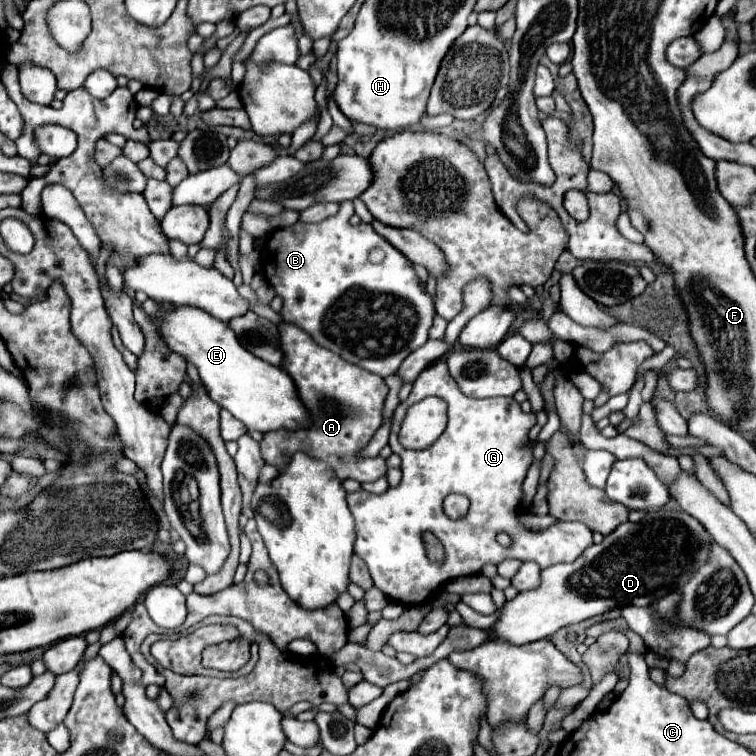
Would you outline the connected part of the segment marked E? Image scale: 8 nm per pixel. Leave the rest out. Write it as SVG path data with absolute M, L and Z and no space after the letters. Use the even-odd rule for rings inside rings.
M145 300L143 310L157 326L165 346L199 370L209 398L241 420L247 430L299 430L309 424L307 410L297 396L291 376L283 368L267 364L245 350L227 322L197 310L197 306L173 306L173 310L165 310L155 300Z

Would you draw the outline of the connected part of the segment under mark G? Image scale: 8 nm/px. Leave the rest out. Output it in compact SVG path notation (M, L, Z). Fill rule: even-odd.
M443 360L433 362L429 368L425 368L419 378L413 384L413 390L405 402L401 402L393 414L393 426L391 426L391 440L389 446L393 452L397 452L403 460L401 470L403 478L399 486L389 488L383 494L365 494L365 490L347 494L347 504L351 514L357 522L357 542L355 542L355 554L367 564L375 586L389 596L393 602L405 604L405 606L419 606L429 604L435 598L435 590L439 590L447 580L455 580L459 576L471 576L479 574L485 564L501 564L505 558L517 558L517 560L533 560L541 568L549 568L553 564L561 562L573 562L581 552L593 544L593 532L581 524L581 522L559 522L545 530L527 530L519 522L517 508L523 498L523 480L527 476L529 466L533 464L533 448L529 446L529 430L535 426L535 413L525 413L521 406L513 398L469 398L461 394L457 382L449 378L449 370ZM427 396L439 396L449 404L449 422L441 438L437 438L429 448L425 450L405 450L399 444L399 428L401 420L405 418L405 412L411 404L427 398ZM451 492L465 494L471 502L469 512L461 520L449 520L443 514L443 498ZM431 532L445 550L445 562L431 562L427 558L423 534ZM497 532L509 532L513 538L513 546L503 548L495 536Z

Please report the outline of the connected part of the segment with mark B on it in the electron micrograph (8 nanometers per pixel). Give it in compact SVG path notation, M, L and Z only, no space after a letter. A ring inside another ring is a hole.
M343 201L337 214L325 222L297 222L287 228L273 230L267 244L261 246L261 272L285 304L285 316L283 308L279 312L285 322L303 328L319 346L339 354L343 360L387 378L399 370L401 362L413 350L427 342L435 306L433 298L419 284L411 262L397 248L379 236L371 224L361 222L359 226L351 226L349 220L354 211L352 201Z

